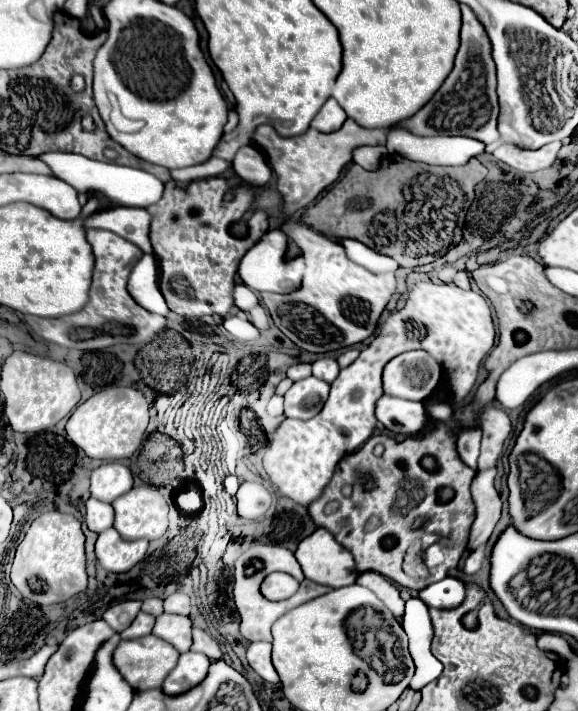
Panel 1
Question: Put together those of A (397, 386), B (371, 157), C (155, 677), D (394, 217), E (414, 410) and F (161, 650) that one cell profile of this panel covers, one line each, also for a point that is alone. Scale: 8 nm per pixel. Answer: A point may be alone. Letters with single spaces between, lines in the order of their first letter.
A
B
C F
D
E

